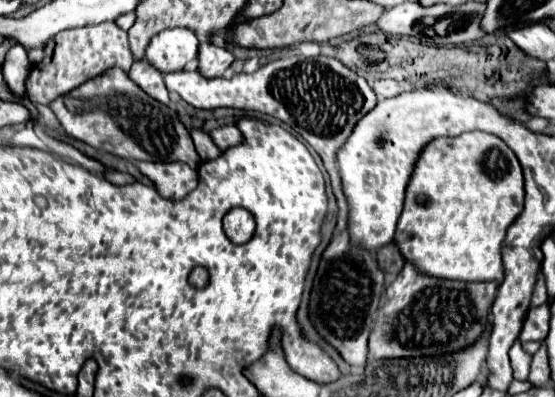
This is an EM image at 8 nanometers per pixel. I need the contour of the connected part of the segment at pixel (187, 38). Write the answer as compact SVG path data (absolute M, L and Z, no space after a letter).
M166 29L152 37L146 49L146 61L160 73L182 71L198 55L198 39L188 29Z

